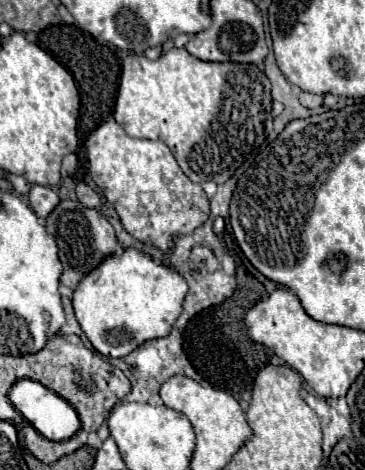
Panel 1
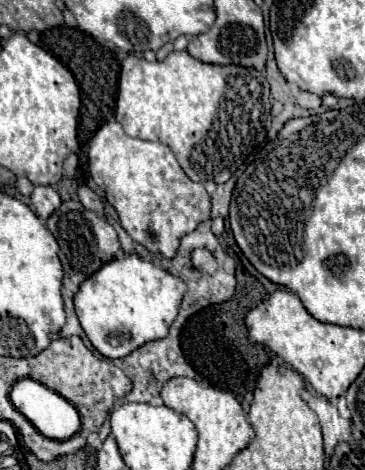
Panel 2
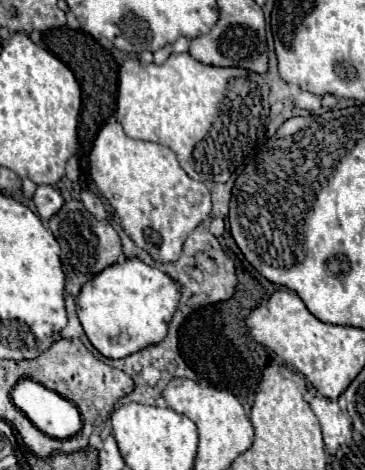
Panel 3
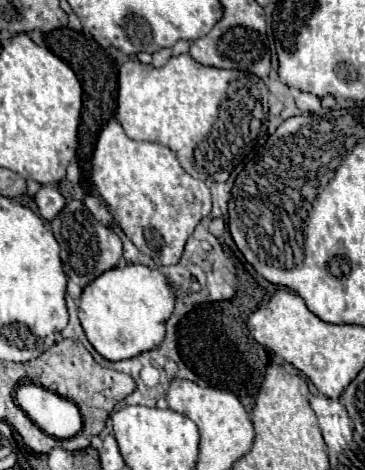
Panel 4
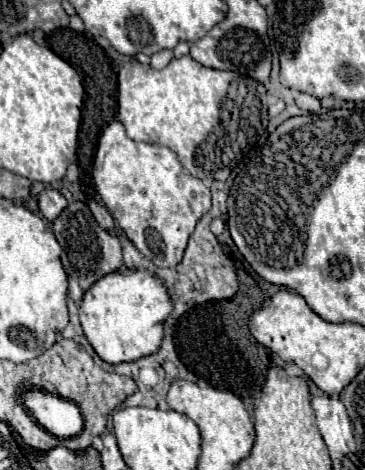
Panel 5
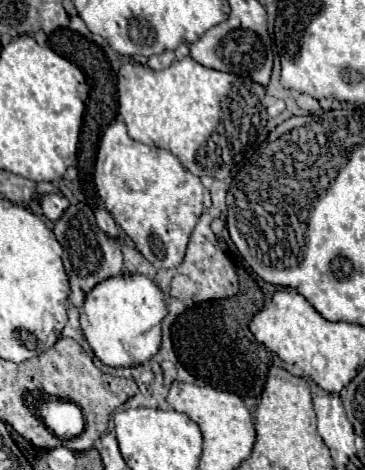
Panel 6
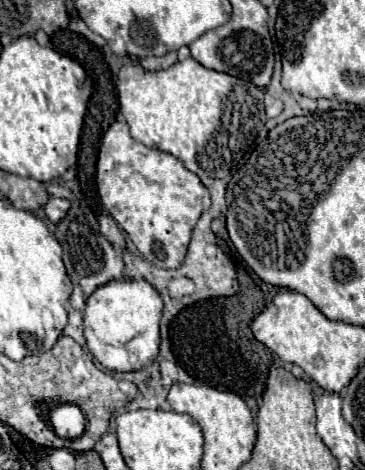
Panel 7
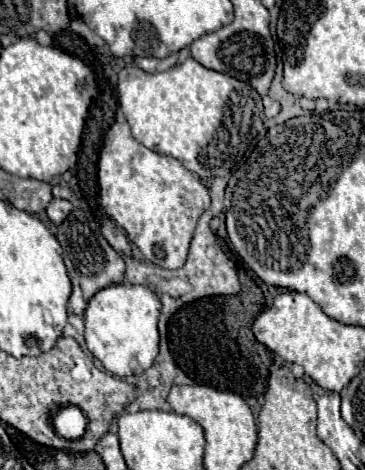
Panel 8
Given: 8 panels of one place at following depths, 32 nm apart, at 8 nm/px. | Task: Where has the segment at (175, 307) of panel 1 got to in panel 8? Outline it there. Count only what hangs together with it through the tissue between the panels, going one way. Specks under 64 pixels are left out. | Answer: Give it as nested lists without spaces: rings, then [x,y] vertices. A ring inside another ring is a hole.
[[[112,284],[98,290],[84,312],[86,346],[102,366],[118,376],[142,374],[158,356],[158,318],[162,302],[146,284]]]

